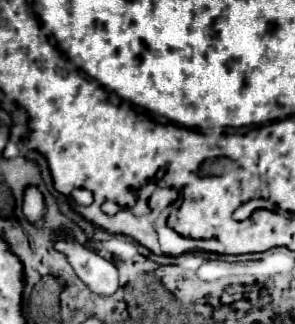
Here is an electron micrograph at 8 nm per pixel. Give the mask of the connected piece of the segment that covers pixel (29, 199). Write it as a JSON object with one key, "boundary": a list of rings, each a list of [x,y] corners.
{"boundary":[[[28,188],[28,192],[24,192],[24,216],[30,222],[40,220],[40,212],[44,212],[44,198],[38,192],[38,188]]]}

